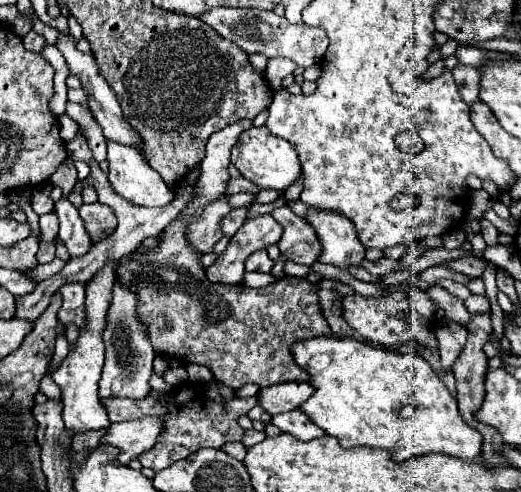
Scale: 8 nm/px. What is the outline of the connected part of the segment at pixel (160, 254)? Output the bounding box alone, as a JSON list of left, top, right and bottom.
[118,120,332,390]

